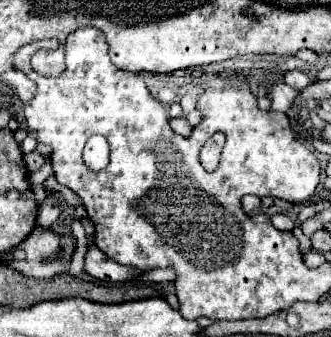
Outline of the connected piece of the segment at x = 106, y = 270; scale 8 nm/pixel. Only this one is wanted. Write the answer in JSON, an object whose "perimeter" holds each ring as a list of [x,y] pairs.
{"perimeter":[[[88,244],[88,252],[84,258],[84,270],[104,282],[124,282],[130,280],[134,274],[138,274],[134,268],[128,266],[120,266],[112,260],[108,260],[104,256],[104,252],[100,248],[96,248],[94,244]]]}

